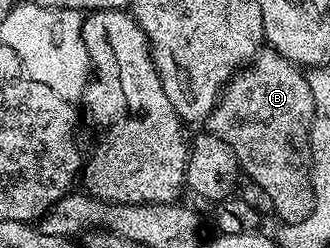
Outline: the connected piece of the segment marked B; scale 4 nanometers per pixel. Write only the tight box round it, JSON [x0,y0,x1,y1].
[204,49,314,223]

